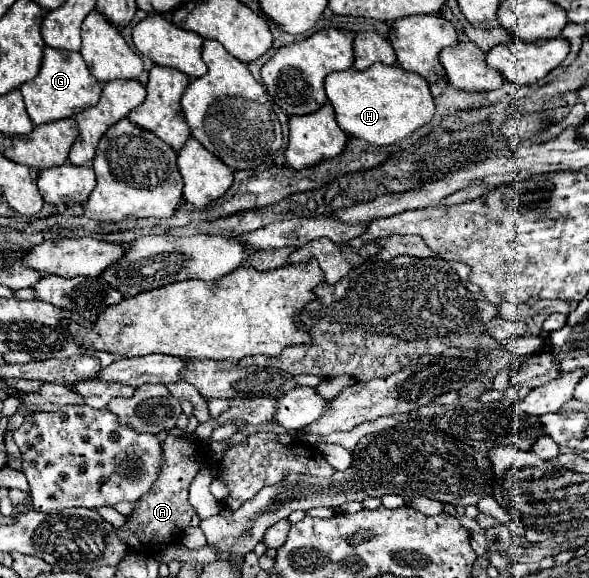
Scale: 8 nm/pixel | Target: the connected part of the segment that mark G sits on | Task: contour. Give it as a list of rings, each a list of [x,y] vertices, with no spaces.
[[[45,46],[43,52],[43,64],[35,80],[25,82],[21,86],[21,94],[25,100],[25,108],[33,124],[45,124],[53,120],[71,118],[77,112],[91,108],[97,104],[101,96],[101,84],[93,78],[89,72],[85,60],[79,52],[67,52],[67,50],[55,50],[51,46]]]

